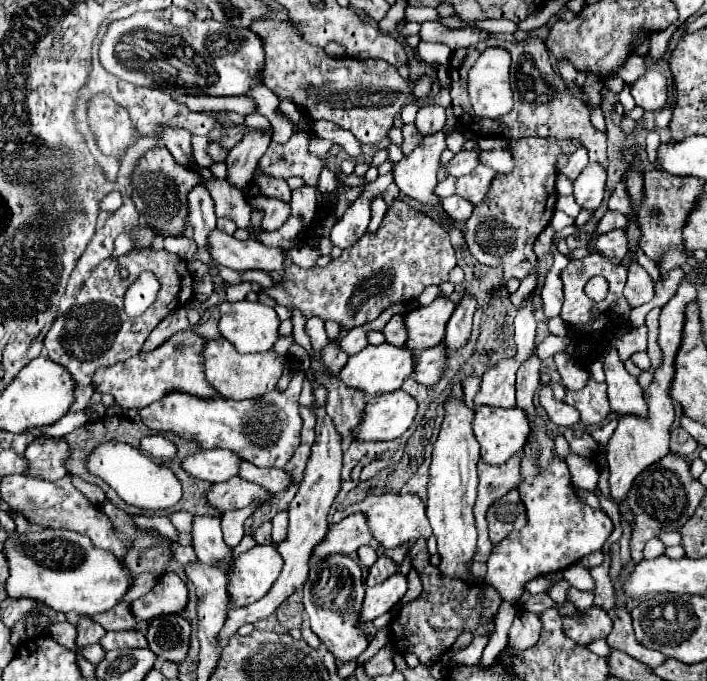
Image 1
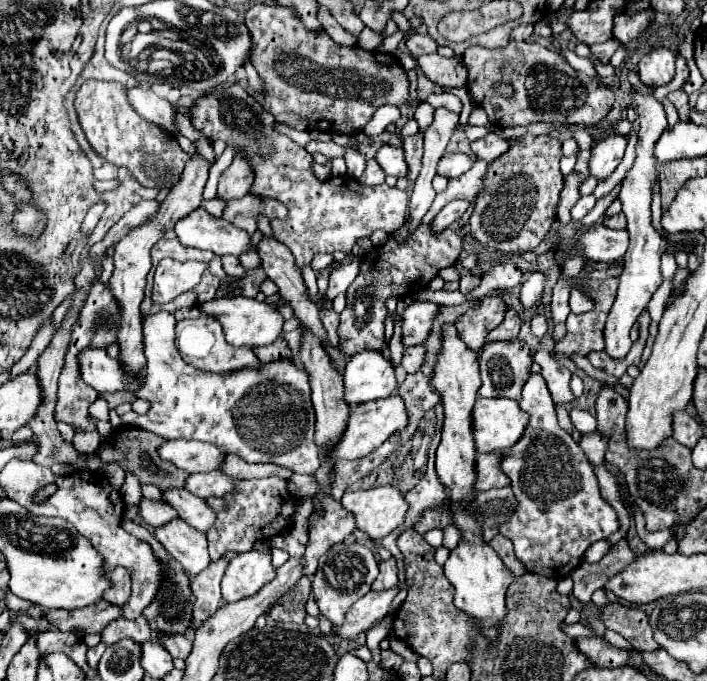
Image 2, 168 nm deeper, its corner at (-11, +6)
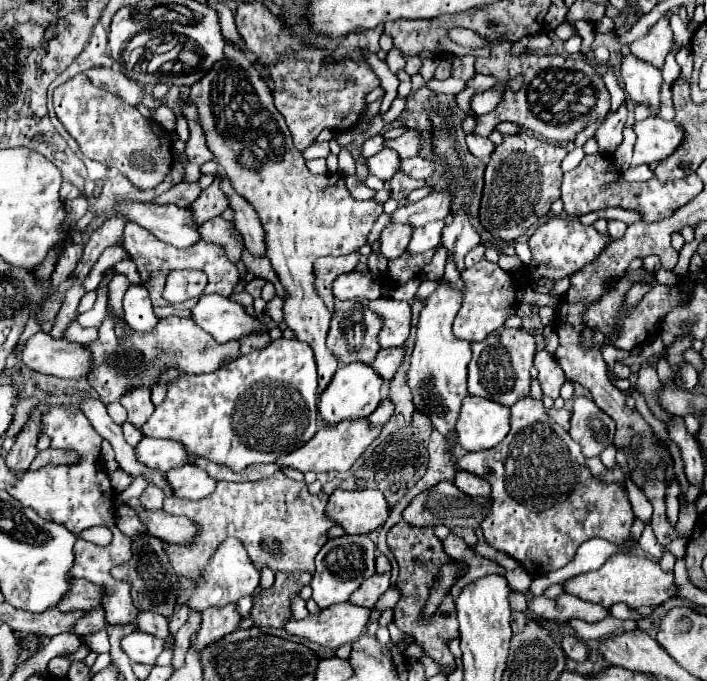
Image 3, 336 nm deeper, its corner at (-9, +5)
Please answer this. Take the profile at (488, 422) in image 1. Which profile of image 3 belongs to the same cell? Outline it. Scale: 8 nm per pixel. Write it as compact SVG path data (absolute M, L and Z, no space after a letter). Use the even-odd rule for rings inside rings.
M469 395L457 421L457 443L465 451L491 449L505 439L511 427L509 407Z

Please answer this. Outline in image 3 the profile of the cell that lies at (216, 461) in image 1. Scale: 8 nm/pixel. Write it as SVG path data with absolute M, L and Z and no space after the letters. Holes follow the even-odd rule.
M143 437L141 443L135 447L135 451L141 463L165 473L183 467L187 463L193 463L193 457L185 451L185 447L179 441L171 441L171 439Z

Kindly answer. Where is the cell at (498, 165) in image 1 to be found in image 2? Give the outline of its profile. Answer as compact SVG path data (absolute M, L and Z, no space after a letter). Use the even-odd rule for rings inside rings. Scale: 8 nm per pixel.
M489 132L485 138L481 140L475 140L471 142L471 154L479 160L485 160L485 162L493 162L495 158L499 158L505 150L509 148L509 142L499 138L497 134Z

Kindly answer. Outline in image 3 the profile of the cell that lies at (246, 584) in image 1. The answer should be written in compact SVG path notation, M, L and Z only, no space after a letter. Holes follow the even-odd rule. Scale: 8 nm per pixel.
M225 539L219 551L215 551L213 561L209 561L209 567L203 573L203 581L199 589L197 589L197 581L189 581L189 579L179 581L179 603L185 603L189 599L189 607L197 611L203 611L207 607L225 607L229 603L237 603L245 595L251 595L259 585L259 577L261 577L259 569L251 563L243 543L237 543L237 539Z

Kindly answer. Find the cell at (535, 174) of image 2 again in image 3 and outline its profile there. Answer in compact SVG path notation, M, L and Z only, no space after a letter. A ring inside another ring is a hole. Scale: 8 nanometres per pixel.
M527 133L519 135L503 135L503 143L495 147L491 153L491 161L487 163L485 169L485 187L483 187L483 197L481 197L481 207L479 207L479 219L481 225L491 233L491 237L497 243L513 243L517 241L527 229L537 225L551 209L551 203L560 198L560 188L563 179L561 171L561 161L567 155L565 147L553 145L549 141L537 139Z

